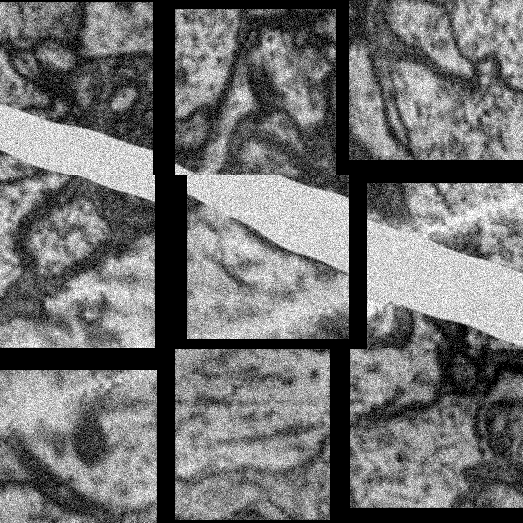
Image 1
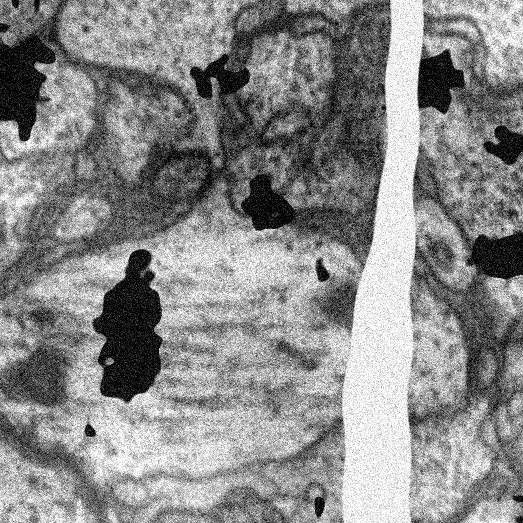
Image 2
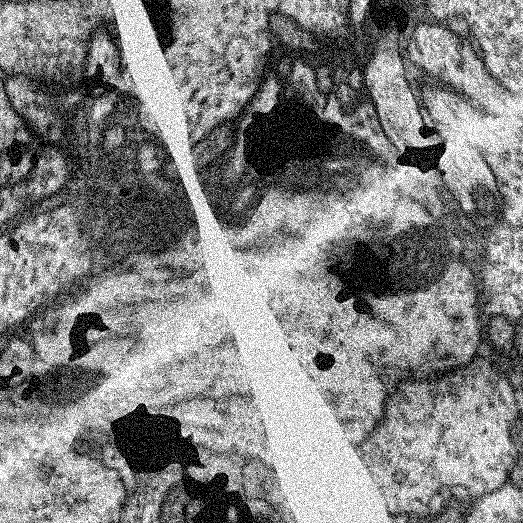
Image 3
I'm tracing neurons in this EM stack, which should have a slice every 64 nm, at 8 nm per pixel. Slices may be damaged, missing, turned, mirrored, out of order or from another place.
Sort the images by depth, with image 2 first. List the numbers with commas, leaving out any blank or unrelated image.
2, 1, 3

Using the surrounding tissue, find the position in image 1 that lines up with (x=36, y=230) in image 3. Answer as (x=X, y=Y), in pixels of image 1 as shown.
(x=66, y=209)

